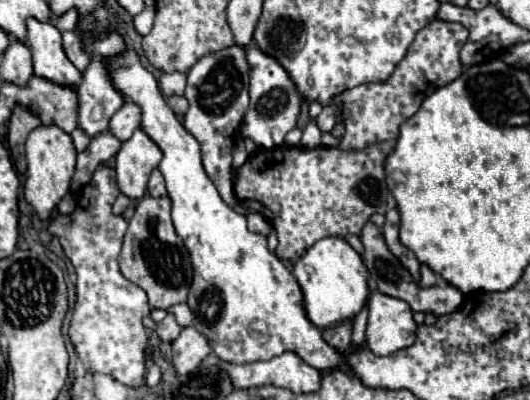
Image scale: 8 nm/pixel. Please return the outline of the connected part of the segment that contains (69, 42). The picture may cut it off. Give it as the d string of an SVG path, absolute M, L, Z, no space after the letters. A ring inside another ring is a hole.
M62 32L62 46L64 46L64 52L66 52L68 60L70 60L80 72L84 72L86 66L90 64L90 54L88 54L88 50L82 46L80 38L76 36L76 32Z

